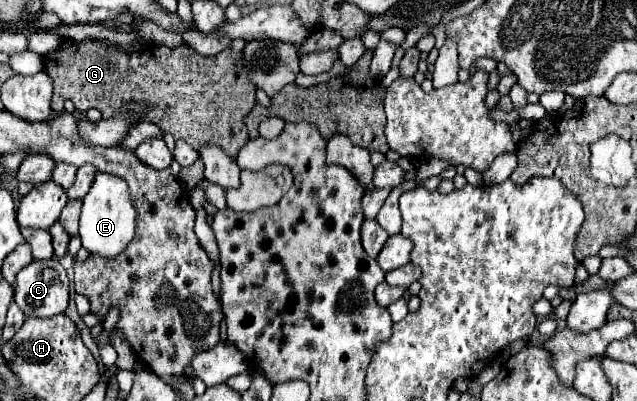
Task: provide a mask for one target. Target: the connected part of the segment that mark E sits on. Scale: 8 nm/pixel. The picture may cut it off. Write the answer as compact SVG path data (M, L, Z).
M97 172L89 194L83 198L83 210L81 210L79 224L81 224L79 236L81 236L83 248L89 254L115 260L115 256L119 256L123 248L127 248L127 244L135 236L135 208L129 198L127 184L117 176Z

